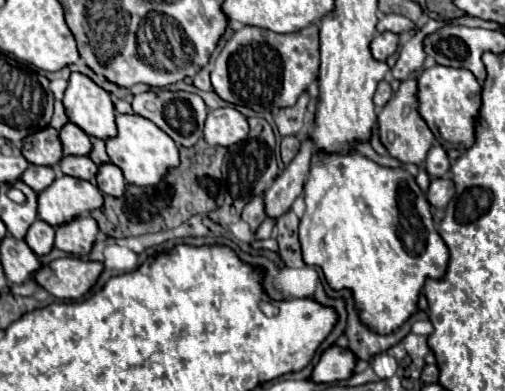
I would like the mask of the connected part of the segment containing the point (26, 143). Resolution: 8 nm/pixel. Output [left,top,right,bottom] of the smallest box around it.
[22,127,62,167]

